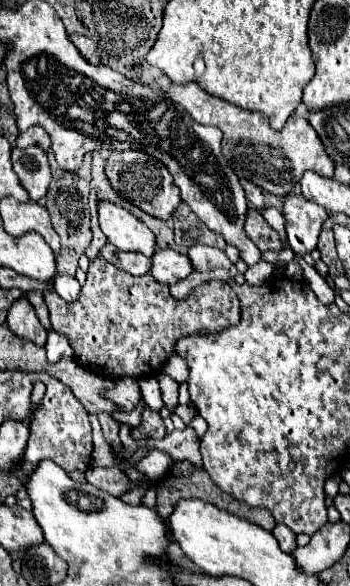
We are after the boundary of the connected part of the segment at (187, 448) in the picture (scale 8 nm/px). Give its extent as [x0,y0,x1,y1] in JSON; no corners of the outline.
[119,424,202,466]

